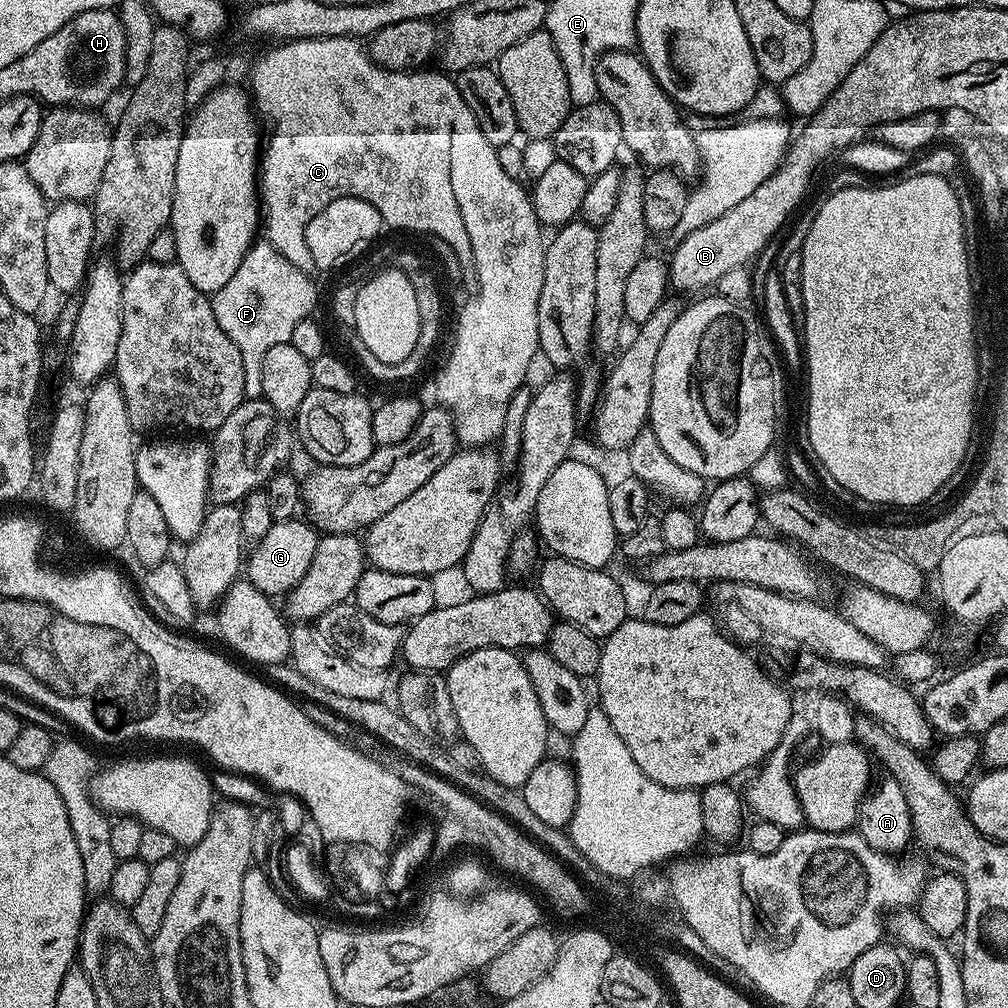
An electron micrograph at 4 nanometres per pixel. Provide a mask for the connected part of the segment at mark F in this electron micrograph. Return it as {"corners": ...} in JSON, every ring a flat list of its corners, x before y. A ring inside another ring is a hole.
{"corners":[[263,238,257,239,248,248,246,258,242,258,242,266,234,270,230,277,230,282,222,286,222,290,211,293,212,309,214,318,218,318,218,326,238,346,238,354,242,354,242,366,246,374,244,383,244,395,247,399,258,400,262,397,262,357,270,346,289,343,294,334,294,326,302,322,305,318,313,315,312,311,316,308,316,284,312,281,313,277,309,273,298,270,298,266,290,266,274,246]]}

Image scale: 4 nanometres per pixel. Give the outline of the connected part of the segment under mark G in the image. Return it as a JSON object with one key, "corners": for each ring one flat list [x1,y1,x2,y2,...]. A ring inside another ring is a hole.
{"corners":[[293,518,273,522,264,537,255,541,253,548,256,549,247,553,246,578,262,594,270,598,280,595,283,597,294,586,298,586,298,582,302,582,302,574,310,570,310,562,314,562,314,550,319,541,317,529,307,519]]}

